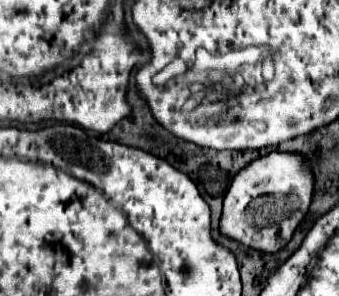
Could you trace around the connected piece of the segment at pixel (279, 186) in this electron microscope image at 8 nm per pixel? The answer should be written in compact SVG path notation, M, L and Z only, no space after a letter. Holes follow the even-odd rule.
M271 152L261 156L233 178L223 200L221 232L245 246L263 252L277 252L291 240L297 224L307 214L311 192L311 168L299 154ZM247 206L251 206L251 210L247 210Z

